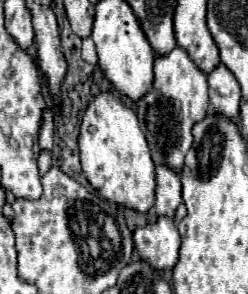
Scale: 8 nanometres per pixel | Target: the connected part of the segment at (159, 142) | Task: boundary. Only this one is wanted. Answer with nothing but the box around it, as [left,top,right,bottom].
[138,46,208,174]

